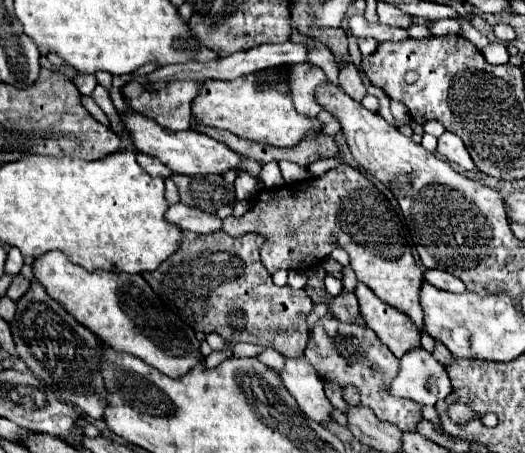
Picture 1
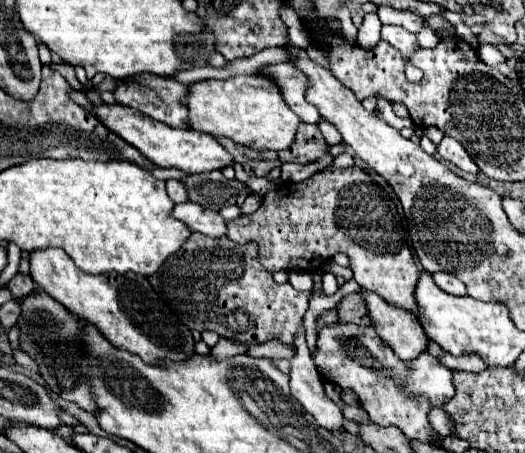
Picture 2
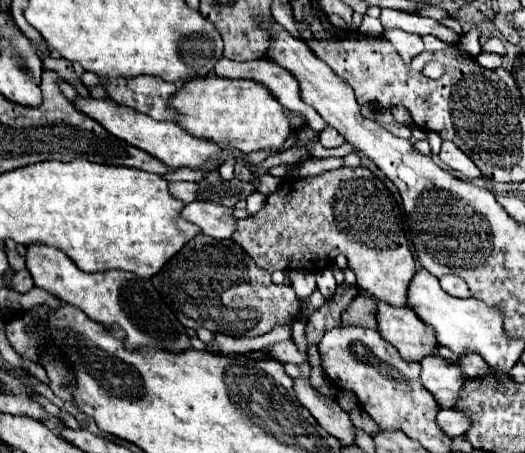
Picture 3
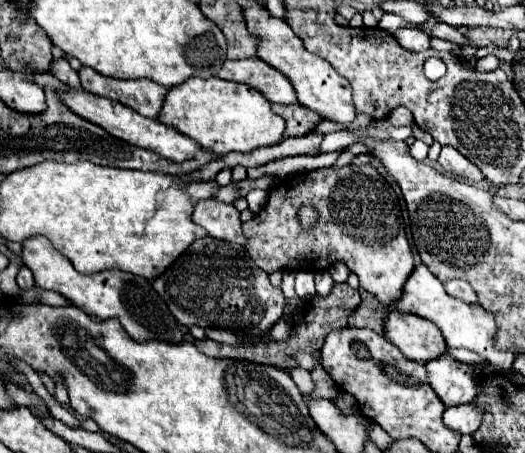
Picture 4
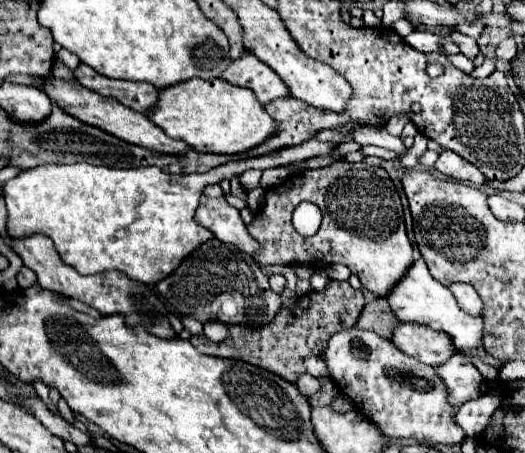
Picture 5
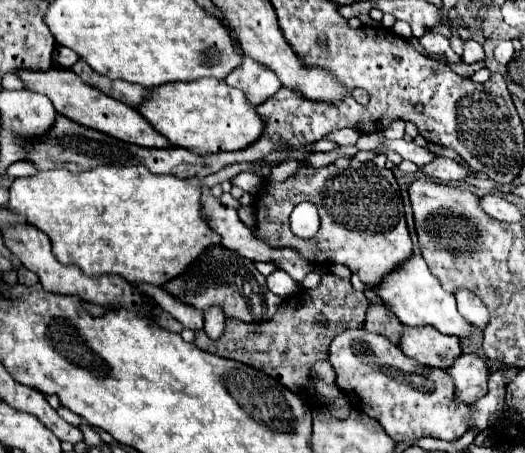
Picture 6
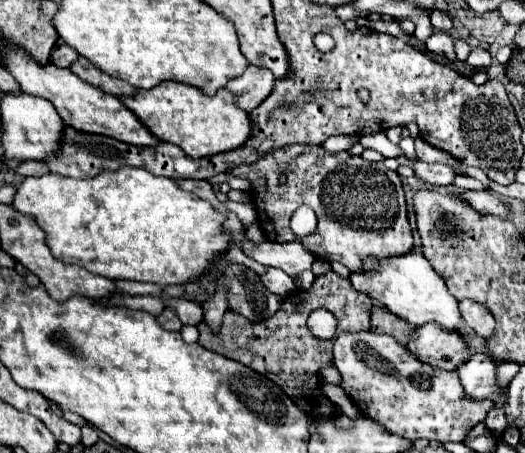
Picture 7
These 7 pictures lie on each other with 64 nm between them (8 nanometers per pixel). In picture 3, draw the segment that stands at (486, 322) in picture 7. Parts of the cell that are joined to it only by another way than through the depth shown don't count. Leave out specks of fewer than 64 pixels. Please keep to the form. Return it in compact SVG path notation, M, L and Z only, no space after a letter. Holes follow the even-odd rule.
M442 276L440 278L440 286L444 292L448 292L450 296L456 296L456 298L470 298L470 290L466 286L466 282L458 276Z

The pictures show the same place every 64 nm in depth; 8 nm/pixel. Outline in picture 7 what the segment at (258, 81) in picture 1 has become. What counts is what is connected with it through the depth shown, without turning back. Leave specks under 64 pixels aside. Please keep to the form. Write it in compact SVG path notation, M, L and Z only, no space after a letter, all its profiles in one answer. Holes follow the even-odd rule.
M162 82L150 90L140 90L132 98L122 98L124 104L152 130L162 142L180 146L192 158L214 156L220 152L236 150L252 136L252 120L248 112L236 108L236 96L226 88L220 88L214 96L204 94L196 86L180 82Z

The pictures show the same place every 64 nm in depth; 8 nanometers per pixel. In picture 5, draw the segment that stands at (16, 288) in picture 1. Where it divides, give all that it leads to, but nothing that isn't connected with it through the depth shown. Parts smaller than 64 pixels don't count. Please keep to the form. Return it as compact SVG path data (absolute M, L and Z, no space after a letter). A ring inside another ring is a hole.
M22 268L20 272L18 272L18 286L20 288L28 288L28 286L34 286L36 284L36 274L30 270L30 268Z

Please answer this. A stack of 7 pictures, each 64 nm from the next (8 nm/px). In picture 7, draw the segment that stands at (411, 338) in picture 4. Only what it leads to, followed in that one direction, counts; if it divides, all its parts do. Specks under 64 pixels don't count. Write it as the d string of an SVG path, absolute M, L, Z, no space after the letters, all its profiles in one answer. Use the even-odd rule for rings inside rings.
M424 324L412 332L406 348L420 360L442 370L454 370L468 360L466 340L458 332L444 332L438 324Z

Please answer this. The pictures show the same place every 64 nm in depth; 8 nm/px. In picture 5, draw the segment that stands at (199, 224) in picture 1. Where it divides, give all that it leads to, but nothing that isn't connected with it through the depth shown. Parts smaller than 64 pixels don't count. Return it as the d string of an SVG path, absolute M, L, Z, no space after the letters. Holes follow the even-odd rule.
M224 196L222 198L202 198L194 218L200 226L214 232L214 236L218 240L234 244L236 248L240 248L248 254L256 252L256 248L258 248L256 240L246 232L240 212L236 208L232 208L224 200Z

